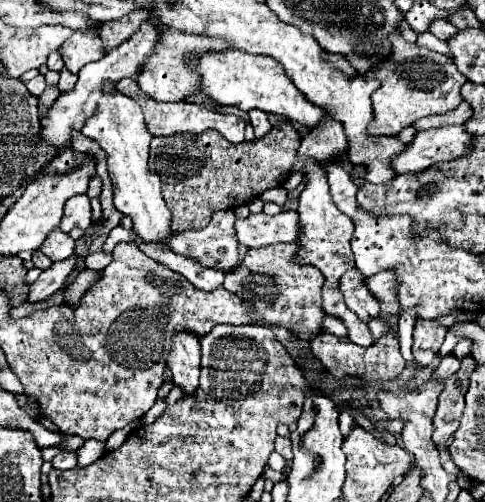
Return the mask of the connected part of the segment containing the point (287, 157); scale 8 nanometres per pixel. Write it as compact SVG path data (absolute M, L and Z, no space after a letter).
M290 120L272 126L266 136L250 142L244 140L242 144L230 144L230 140L214 130L152 138L150 170L162 180L162 196L172 212L170 230L202 230L216 210L248 204L262 192L284 184L292 172L300 140L302 138Z

